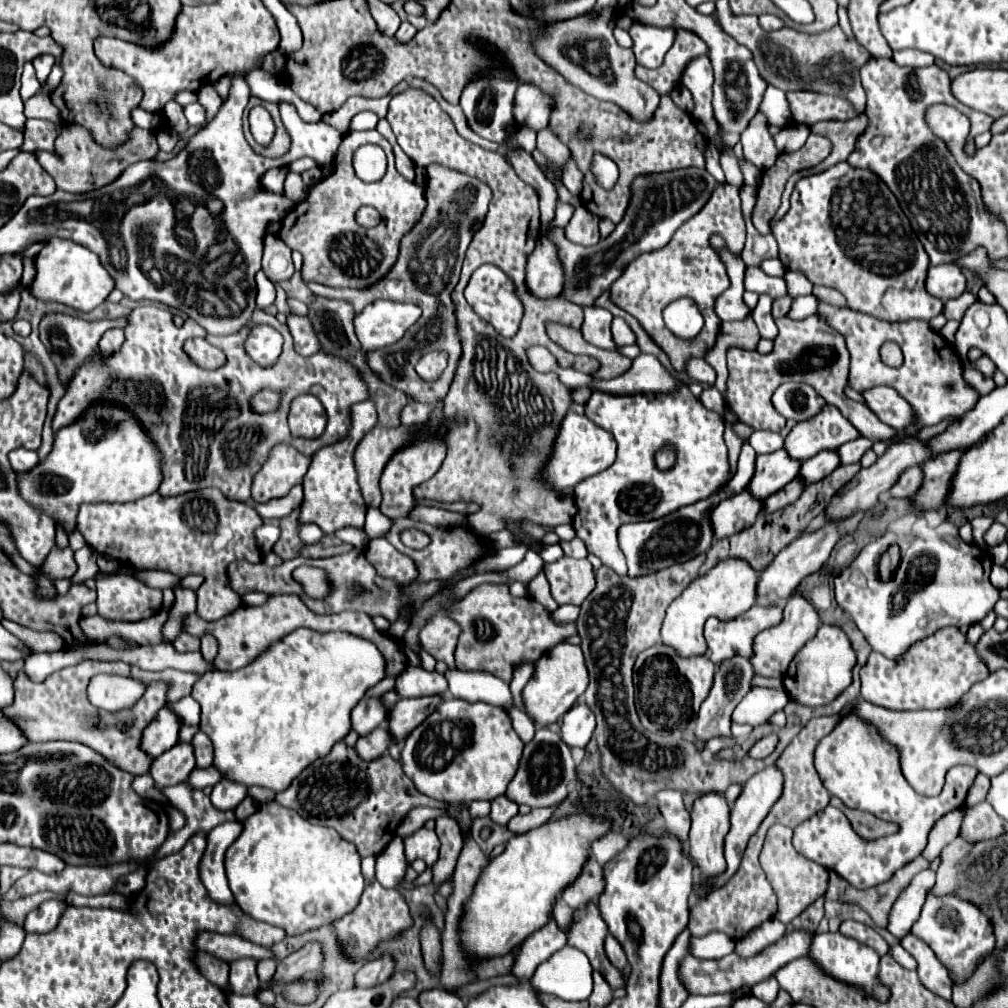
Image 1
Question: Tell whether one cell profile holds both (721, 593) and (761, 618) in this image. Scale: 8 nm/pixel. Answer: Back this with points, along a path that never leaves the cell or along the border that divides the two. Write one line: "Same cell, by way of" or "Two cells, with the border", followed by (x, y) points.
Two cells, with the border (707, 654), (708, 644), (705, 642), (703, 634), (706, 621), (710, 617), (717, 617), (721, 620), (735, 619), (738, 615), (745, 613), (758, 603)

